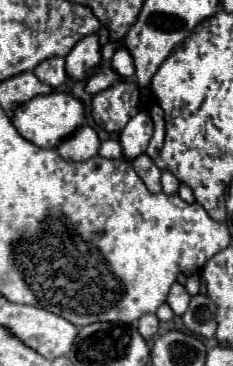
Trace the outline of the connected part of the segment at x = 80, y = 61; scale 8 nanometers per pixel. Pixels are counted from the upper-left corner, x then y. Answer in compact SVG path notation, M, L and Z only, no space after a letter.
M89 34L75 44L75 48L65 58L67 74L75 80L87 80L93 68L101 62L101 44L97 34Z

